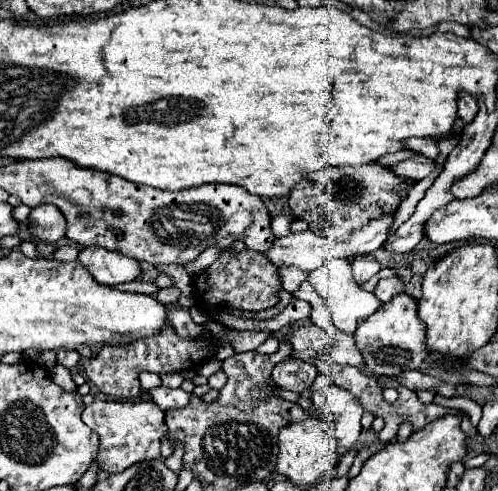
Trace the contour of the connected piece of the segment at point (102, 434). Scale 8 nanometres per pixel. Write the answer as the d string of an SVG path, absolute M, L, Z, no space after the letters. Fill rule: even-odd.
M95 399L83 411L83 423L99 435L97 461L101 469L119 473L133 463L159 457L159 437L167 431L165 411L153 401L101 401Z

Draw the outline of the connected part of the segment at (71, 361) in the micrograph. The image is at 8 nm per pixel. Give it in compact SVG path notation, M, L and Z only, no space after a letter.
M57 351L57 363L71 369L79 363L79 353L77 351Z

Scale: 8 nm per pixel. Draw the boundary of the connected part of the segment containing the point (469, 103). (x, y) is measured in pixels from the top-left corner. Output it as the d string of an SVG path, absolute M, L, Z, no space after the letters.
M465 93L459 99L459 117L463 119L463 123L471 123L473 117L475 117L475 113L477 113L477 107L475 107L473 101L475 99L471 95L465 95Z

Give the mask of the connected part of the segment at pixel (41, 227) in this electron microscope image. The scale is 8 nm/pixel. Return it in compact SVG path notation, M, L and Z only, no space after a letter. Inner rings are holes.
M55 205L33 207L29 227L35 237L45 239L47 243L57 243L61 237L65 237L65 217Z

